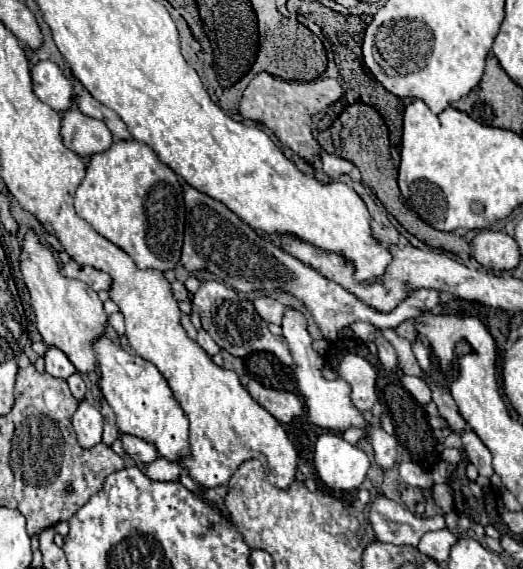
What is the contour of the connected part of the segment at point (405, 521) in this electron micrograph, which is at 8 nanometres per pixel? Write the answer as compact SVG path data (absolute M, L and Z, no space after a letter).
M379 495L373 501L369 521L377 539L391 545L417 547L425 533L445 529L445 519L441 515L419 519L411 511L403 509L399 503L387 499L385 495Z

